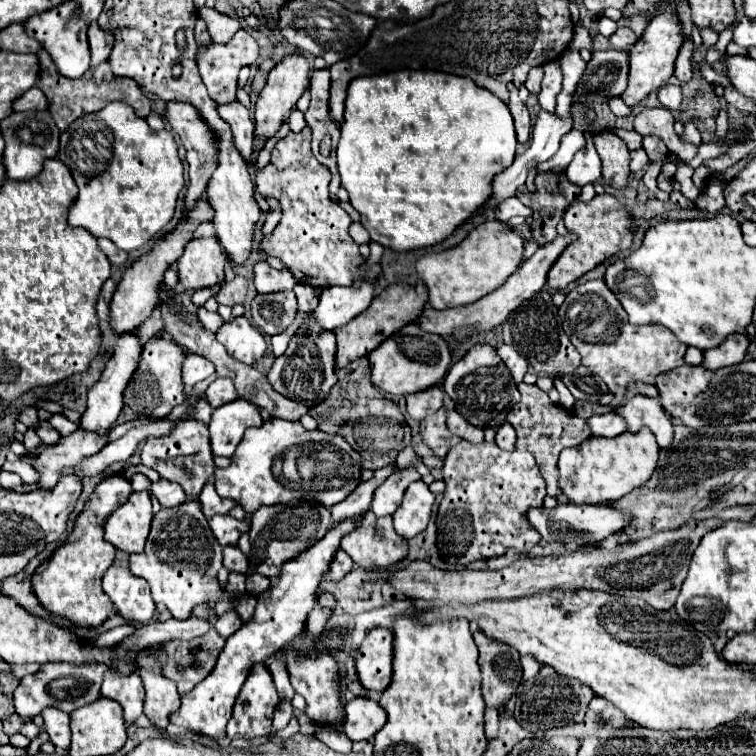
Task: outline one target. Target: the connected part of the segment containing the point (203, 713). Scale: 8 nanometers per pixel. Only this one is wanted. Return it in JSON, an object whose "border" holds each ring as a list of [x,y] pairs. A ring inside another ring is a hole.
{"border":[[[359,517],[347,519],[347,521],[331,527],[327,531],[327,535],[319,543],[315,543],[315,547],[311,547],[311,551],[305,551],[303,555],[299,555],[299,559],[291,559],[283,565],[283,575],[279,575],[277,583],[267,593],[261,595],[257,609],[255,609],[255,617],[249,623],[245,623],[237,633],[227,637],[227,643],[225,643],[213,671],[207,675],[207,679],[203,679],[199,685],[195,685],[193,691],[181,695],[181,707],[169,715],[169,721],[173,725],[181,725],[189,731],[207,735],[221,743],[225,741],[225,727],[231,719],[235,697],[237,697],[243,681],[247,679],[249,669],[255,663],[263,663],[269,657],[277,655],[303,633],[305,623],[307,623],[307,613],[315,607],[315,589],[317,589],[319,581],[325,579],[327,567],[329,567],[335,551],[339,549],[339,539],[347,531],[351,531],[351,527],[355,527],[357,519]]]}

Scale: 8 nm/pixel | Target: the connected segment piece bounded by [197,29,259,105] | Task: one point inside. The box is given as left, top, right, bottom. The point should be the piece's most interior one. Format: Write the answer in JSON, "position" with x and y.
{"position":[219,65]}

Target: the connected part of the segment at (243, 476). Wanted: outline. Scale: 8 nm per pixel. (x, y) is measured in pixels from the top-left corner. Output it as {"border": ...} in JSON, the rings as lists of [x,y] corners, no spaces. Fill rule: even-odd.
{"border":[[[269,419],[263,421],[261,427],[251,427],[245,431],[243,441],[231,457],[231,465],[227,469],[215,471],[215,487],[221,497],[235,499],[239,505],[245,507],[247,513],[257,511],[261,505],[285,505],[293,499],[317,499],[325,507],[333,507],[355,491],[355,487],[361,483],[361,471],[361,455],[345,441],[345,437],[329,435],[321,429],[307,431],[297,421]],[[321,441],[327,441],[329,451],[329,483],[321,477],[323,471],[317,471],[313,467],[315,463],[309,463],[309,443]],[[335,449],[345,455],[337,459]]]}

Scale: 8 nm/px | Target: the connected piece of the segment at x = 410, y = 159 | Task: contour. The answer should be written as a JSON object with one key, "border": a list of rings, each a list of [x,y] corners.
{"border":[[[400,70],[369,77],[355,77],[349,83],[347,89],[347,101],[345,101],[345,121],[341,125],[341,137],[337,145],[337,169],[341,175],[341,183],[349,193],[351,205],[361,213],[361,223],[369,231],[373,241],[379,241],[383,247],[391,247],[395,251],[409,251],[419,249],[427,245],[441,243],[445,237],[453,233],[453,229],[471,215],[471,211],[479,209],[491,195],[491,181],[495,175],[499,175],[503,169],[507,169],[517,153],[517,139],[515,139],[515,127],[513,117],[509,113],[509,107],[505,101],[501,101],[495,93],[475,85],[475,81],[443,73],[443,71],[430,70]]]}

